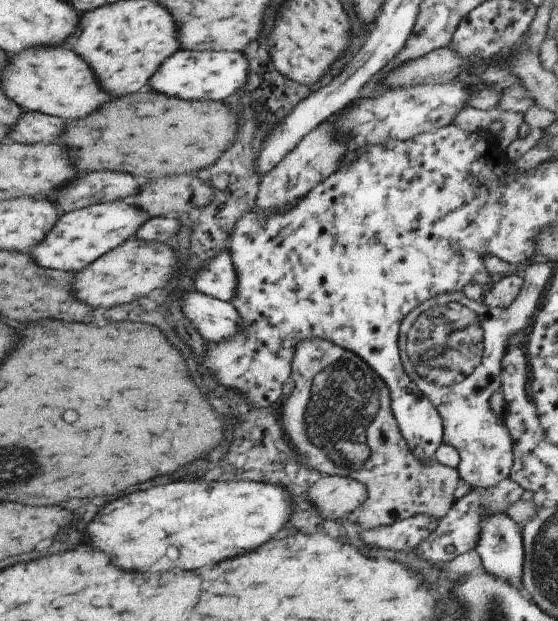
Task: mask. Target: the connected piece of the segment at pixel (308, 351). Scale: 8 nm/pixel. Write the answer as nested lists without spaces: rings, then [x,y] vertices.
[[[309,339],[298,342],[294,348],[292,361],[290,362],[290,377],[291,380],[293,380],[294,386],[285,402],[281,405],[281,410],[279,411],[281,412],[281,426],[283,426],[283,432],[287,434],[287,438],[289,438],[290,442],[293,442],[293,446],[297,448],[297,452],[300,452],[300,454],[303,454],[304,458],[307,458],[306,466],[312,473],[316,473],[316,475],[349,477],[365,487],[365,500],[353,511],[350,517],[355,524],[359,525],[361,529],[372,529],[377,526],[391,524],[396,520],[409,518],[413,515],[425,515],[437,521],[445,516],[445,513],[449,510],[449,507],[454,501],[453,491],[460,481],[456,469],[443,466],[435,461],[434,458],[418,461],[416,457],[410,453],[410,450],[407,448],[407,443],[403,440],[399,432],[394,416],[391,414],[388,388],[375,374],[375,371],[368,367],[367,363],[363,362],[355,353],[331,344],[329,341],[323,339]]]

